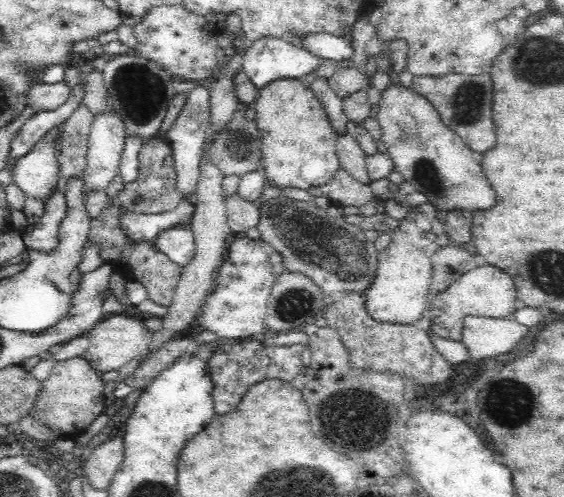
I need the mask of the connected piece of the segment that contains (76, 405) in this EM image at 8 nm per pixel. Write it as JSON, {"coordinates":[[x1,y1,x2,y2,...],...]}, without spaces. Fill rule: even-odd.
{"coordinates":[[86,355,56,361,49,377,42,383,43,390,30,416,53,431,67,436,79,435,103,411,103,379]]}

